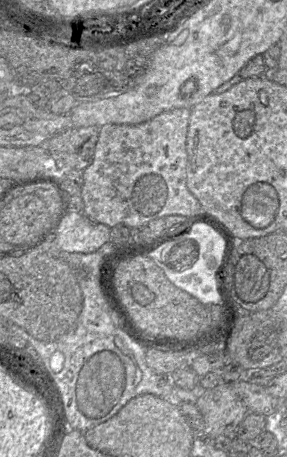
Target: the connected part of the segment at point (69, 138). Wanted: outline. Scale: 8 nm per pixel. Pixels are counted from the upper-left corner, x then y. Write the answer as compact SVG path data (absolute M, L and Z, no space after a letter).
M100 127L70 128L50 138L44 146L60 171L83 171L93 159Z

